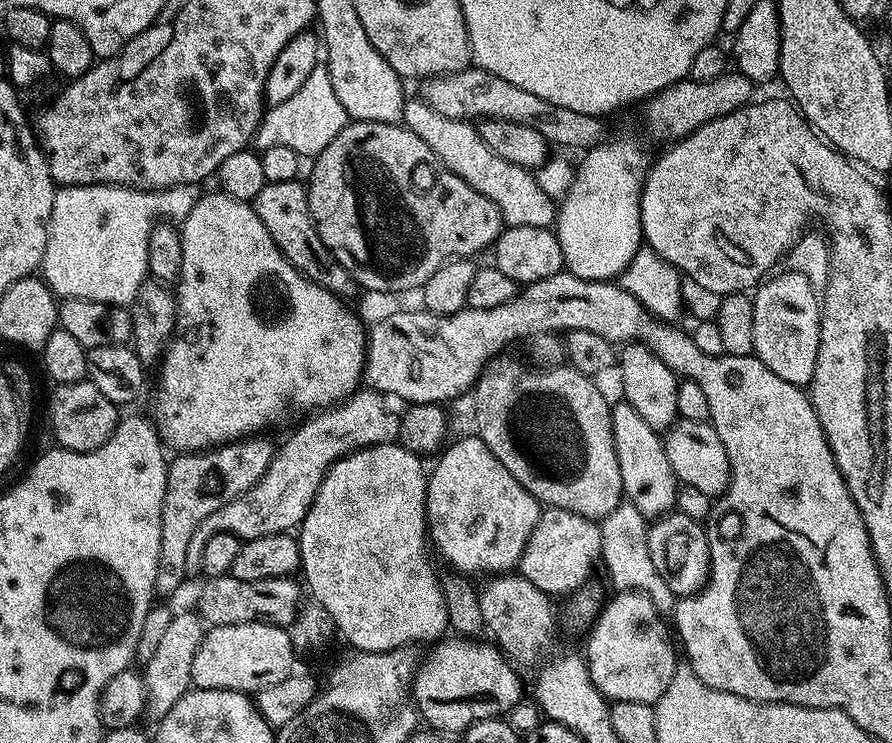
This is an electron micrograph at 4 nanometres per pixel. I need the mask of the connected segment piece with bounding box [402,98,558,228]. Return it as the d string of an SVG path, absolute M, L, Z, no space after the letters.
M412 98L404 101L403 127L409 128L426 146L430 146L432 153L438 157L446 170L458 174L478 194L482 194L494 204L500 212L501 221L507 227L538 226L552 228L556 223L558 209L557 201L546 193L539 184L537 177L522 166L514 166L514 162L506 162L506 158L498 158L490 146L480 137L479 127L467 120L451 120L433 110L431 104L421 99Z

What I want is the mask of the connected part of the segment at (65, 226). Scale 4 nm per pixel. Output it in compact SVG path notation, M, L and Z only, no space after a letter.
M91 184L90 186L70 186L61 187L54 198L54 206L50 210L50 222L48 223L48 233L46 234L46 250L44 251L44 262L42 265L42 279L57 297L63 298L86 298L94 302L102 302L109 306L116 304L131 305L134 294L138 292L138 286L146 279L148 271L148 234L152 229L154 217L152 212L169 212L172 216L183 218L188 215L188 211L196 205L198 199L198 188L194 184L179 184L177 188L166 188L154 192L145 192L135 188L122 188L116 184Z

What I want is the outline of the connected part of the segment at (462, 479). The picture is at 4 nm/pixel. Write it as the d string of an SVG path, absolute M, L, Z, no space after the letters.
M471 435L454 441L452 445L449 443L439 453L440 461L433 468L431 465L427 473L428 529L433 539L436 538L442 546L445 556L452 562L451 567L457 572L473 574L472 572L480 570L490 570L489 572L512 570L517 567L525 542L538 522L542 505L524 489L518 478L514 478L514 474L510 474L510 470L506 470L506 466L502 466L502 462L498 462L498 458L494 458L494 454L486 446L486 442L480 440L479 435Z

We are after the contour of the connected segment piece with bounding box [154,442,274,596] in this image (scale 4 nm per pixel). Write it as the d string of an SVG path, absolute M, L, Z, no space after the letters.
M238 442L234 445L225 445L225 446L216 446L211 450L200 450L195 454L180 454L175 458L176 461L171 461L168 464L168 477L166 478L166 498L162 502L162 540L160 542L160 557L158 558L158 568L156 570L156 585L155 591L160 592L164 596L168 596L171 592L176 592L180 588L180 583L184 580L184 575L189 571L186 566L186 550L190 550L190 538L194 534L194 530L198 530L198 526L202 522L206 522L206 518L210 518L210 514L214 514L214 510L222 510L222 506L229 504L234 498L238 497L246 489L249 489L250 486L254 484L261 477L261 474L268 468L268 464L272 461L274 455L273 445L268 444L252 444L256 442Z

